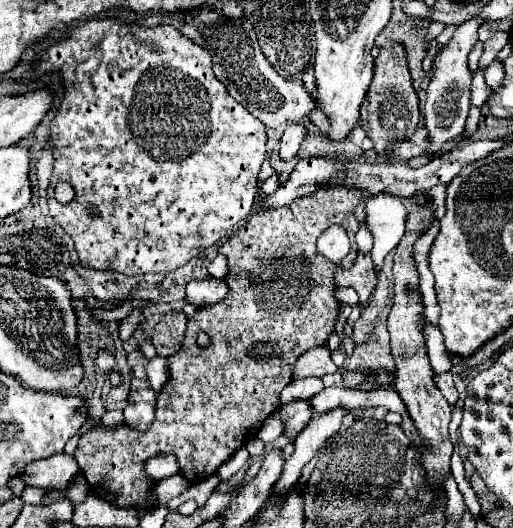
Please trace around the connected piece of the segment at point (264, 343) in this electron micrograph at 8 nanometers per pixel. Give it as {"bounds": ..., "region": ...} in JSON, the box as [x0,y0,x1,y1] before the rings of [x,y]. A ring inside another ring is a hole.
{"bounds":[76,189,362,507],"region":[[[318,189],[314,195],[300,197],[298,201],[294,201],[294,203],[290,203],[290,205],[286,205],[286,207],[264,209],[264,211],[258,211],[258,213],[250,215],[248,221],[246,221],[228,241],[224,241],[224,243],[220,245],[220,253],[228,257],[230,273],[228,273],[228,277],[226,277],[226,283],[228,283],[228,287],[230,287],[230,293],[226,295],[226,299],[224,299],[222,303],[200,307],[198,313],[196,313],[194,317],[188,317],[188,327],[186,327],[184,343],[182,343],[182,347],[180,347],[180,351],[178,351],[176,355],[168,357],[168,363],[170,363],[170,365],[168,365],[168,369],[170,369],[170,379],[168,379],[168,383],[164,385],[164,389],[158,393],[158,401],[156,401],[156,419],[154,419],[152,427],[150,427],[146,433],[138,433],[138,431],[134,431],[134,429],[130,429],[130,427],[126,427],[126,425],[120,425],[120,427],[114,427],[114,429],[94,429],[94,431],[84,433],[84,435],[80,437],[80,441],[78,441],[76,461],[78,461],[80,471],[84,473],[86,481],[90,483],[90,489],[92,489],[98,497],[102,497],[102,499],[106,499],[106,501],[110,501],[110,503],[114,503],[114,505],[118,505],[118,507],[138,507],[138,505],[144,505],[144,503],[146,503],[146,495],[148,495],[148,491],[150,491],[150,487],[152,487],[152,481],[150,481],[150,479],[146,477],[146,473],[144,473],[144,463],[146,463],[150,457],[154,457],[154,455],[158,455],[158,453],[174,453],[174,455],[178,457],[180,473],[182,473],[190,483],[196,483],[196,481],[208,479],[226,459],[230,459],[230,457],[234,455],[236,449],[240,449],[248,439],[256,437],[256,433],[258,433],[258,429],[262,427],[262,423],[266,421],[266,417],[272,415],[272,411],[278,407],[278,403],[280,403],[280,399],[278,399],[278,397],[280,397],[280,391],[292,381],[292,365],[296,363],[296,359],[298,359],[304,351],[308,351],[308,349],[312,349],[312,347],[318,347],[318,345],[324,345],[324,343],[328,341],[328,335],[334,331],[334,323],[336,323],[336,315],[338,315],[338,307],[340,307],[338,301],[334,299],[334,269],[336,269],[336,265],[334,265],[330,259],[326,259],[324,255],[318,253],[318,249],[316,249],[316,239],[318,239],[318,235],[320,235],[322,231],[326,231],[330,225],[342,225],[342,227],[346,229],[348,237],[354,239],[356,231],[360,229],[360,223],[358,223],[356,217],[354,217],[354,207],[360,203],[360,199],[362,199],[362,191],[358,191],[358,189]],[[200,331],[208,333],[208,337],[210,337],[210,345],[204,347],[204,349],[196,343],[196,337],[198,337]]]}

